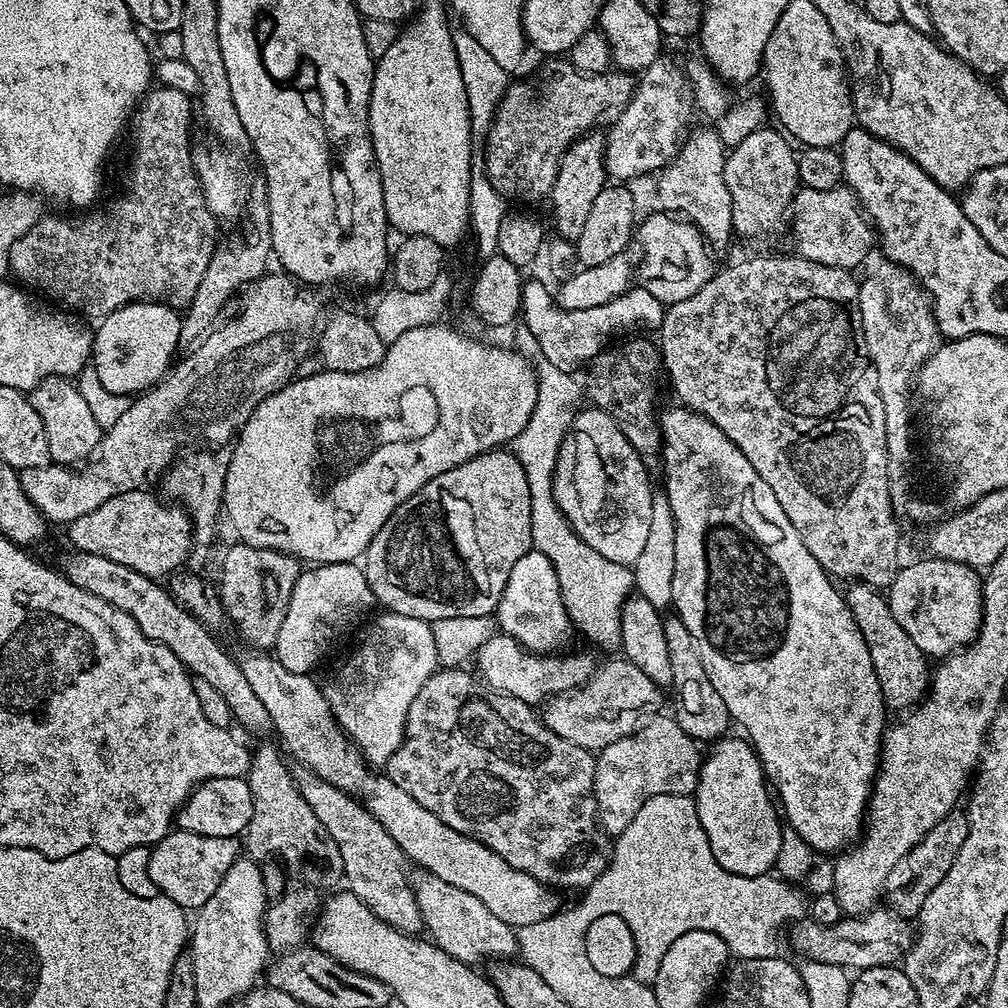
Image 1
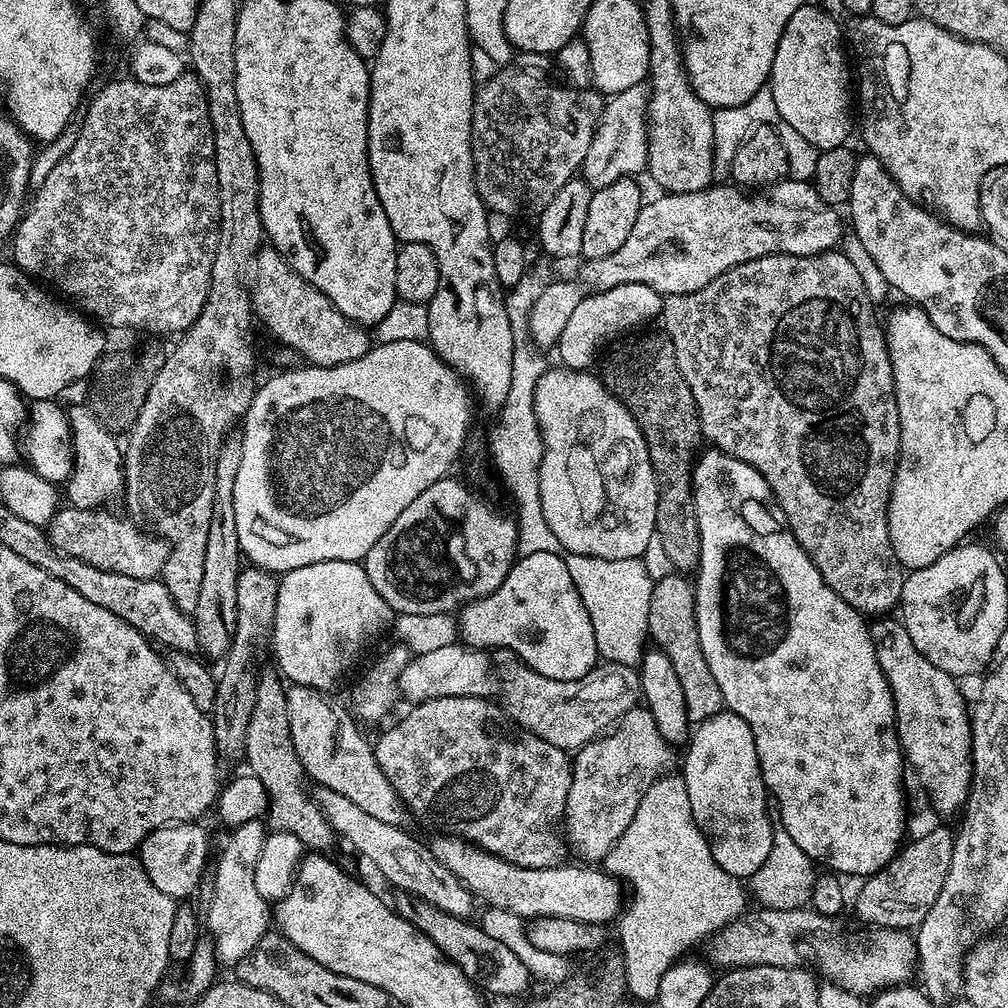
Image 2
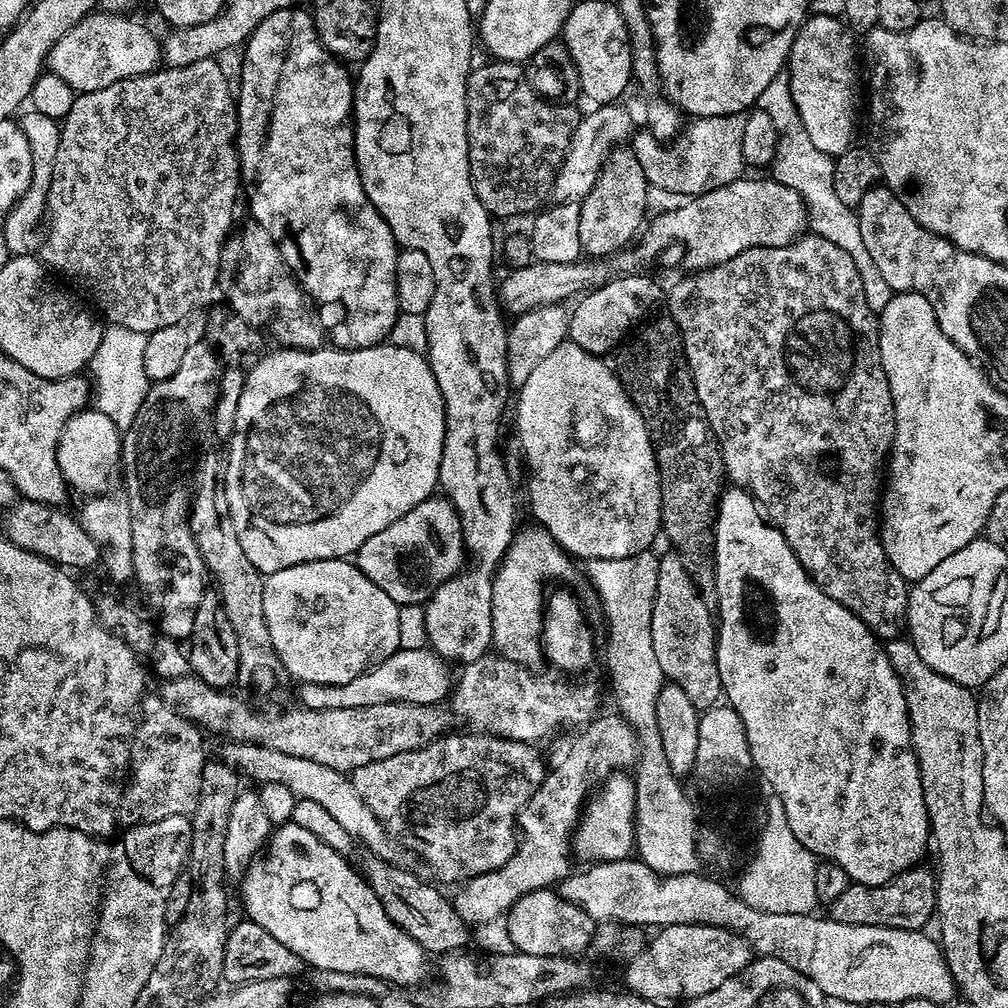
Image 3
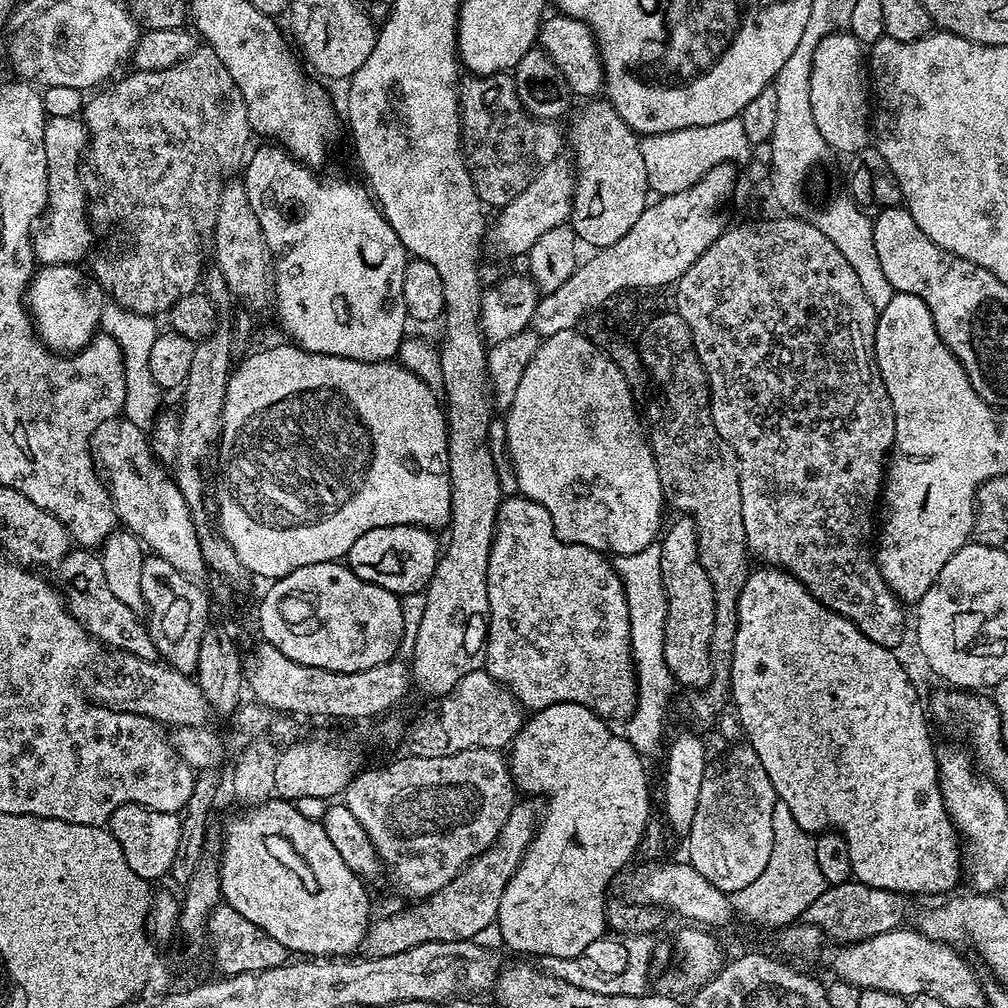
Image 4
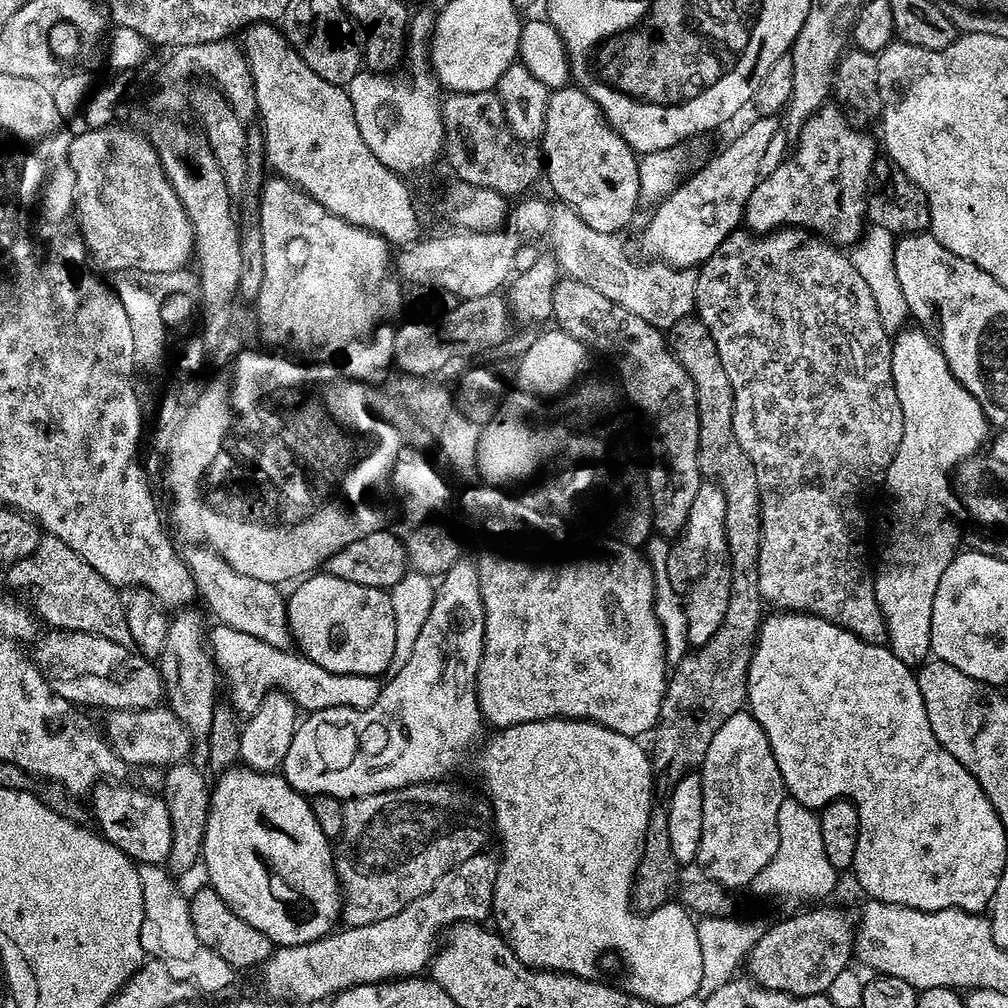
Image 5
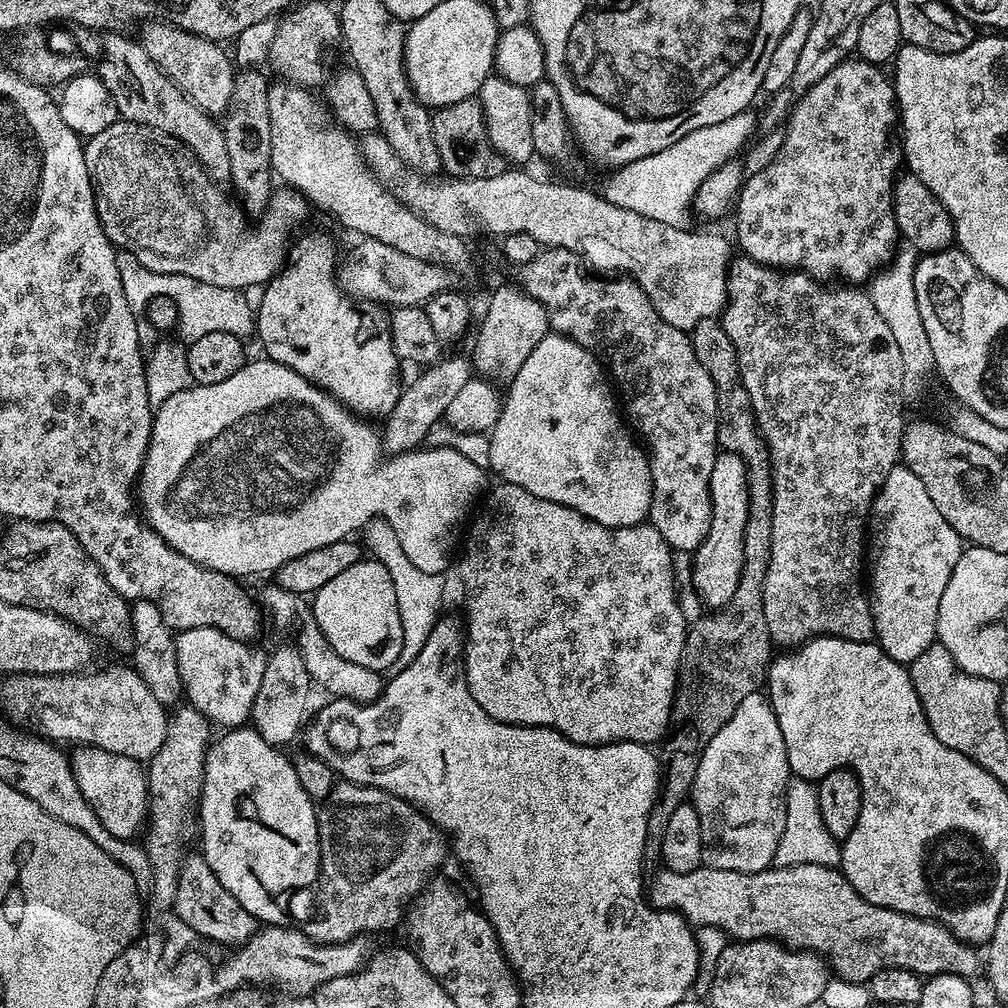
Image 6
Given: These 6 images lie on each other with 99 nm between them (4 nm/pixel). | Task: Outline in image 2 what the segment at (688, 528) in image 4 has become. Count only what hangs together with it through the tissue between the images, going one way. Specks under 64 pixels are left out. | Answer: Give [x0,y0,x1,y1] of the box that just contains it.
[647,574,725,725]

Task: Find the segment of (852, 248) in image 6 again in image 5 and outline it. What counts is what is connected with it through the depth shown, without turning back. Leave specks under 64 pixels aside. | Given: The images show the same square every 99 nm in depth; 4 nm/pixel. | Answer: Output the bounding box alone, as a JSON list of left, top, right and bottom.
[743,102,878,246]

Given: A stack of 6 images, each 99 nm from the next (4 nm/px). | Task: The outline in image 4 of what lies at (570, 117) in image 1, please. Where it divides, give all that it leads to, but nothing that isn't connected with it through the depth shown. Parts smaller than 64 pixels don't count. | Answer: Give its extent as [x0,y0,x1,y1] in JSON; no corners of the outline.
[458,72,562,210]

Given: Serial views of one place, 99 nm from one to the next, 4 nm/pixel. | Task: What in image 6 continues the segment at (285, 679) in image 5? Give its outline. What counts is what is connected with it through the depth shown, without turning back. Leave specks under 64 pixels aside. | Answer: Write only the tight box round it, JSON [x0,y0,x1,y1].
[176,628,268,730]

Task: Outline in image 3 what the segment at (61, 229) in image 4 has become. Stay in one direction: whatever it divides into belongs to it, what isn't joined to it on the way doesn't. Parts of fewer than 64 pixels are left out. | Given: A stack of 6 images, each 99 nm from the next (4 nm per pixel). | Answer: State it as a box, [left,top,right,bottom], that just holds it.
[2,110,60,256]

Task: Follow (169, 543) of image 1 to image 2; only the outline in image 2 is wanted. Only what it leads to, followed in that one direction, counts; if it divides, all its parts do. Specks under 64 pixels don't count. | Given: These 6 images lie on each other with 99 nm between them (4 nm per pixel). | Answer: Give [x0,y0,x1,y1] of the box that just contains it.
[46,506,169,580]

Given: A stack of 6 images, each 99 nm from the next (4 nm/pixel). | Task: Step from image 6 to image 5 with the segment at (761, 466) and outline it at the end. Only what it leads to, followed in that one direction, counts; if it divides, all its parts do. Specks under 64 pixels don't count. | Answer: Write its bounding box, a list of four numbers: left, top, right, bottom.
[650,314,766,794]

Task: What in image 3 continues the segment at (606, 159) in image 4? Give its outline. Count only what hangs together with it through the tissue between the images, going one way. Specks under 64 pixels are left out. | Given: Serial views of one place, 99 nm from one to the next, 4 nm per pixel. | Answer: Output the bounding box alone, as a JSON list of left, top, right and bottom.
[579,147,650,258]

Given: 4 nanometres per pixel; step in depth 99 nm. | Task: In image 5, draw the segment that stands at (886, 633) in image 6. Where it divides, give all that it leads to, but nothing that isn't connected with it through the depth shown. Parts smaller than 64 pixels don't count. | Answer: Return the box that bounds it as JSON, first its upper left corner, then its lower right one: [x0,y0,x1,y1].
[874,326,990,666]

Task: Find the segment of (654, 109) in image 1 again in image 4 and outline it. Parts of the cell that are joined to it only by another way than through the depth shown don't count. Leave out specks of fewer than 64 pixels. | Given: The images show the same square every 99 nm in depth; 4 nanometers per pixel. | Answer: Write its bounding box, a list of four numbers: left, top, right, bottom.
[496,158,574,257]

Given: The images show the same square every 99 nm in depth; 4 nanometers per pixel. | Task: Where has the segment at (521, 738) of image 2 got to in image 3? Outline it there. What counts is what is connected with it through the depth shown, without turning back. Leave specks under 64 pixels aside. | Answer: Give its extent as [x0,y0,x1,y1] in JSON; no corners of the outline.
[350,730,546,885]

